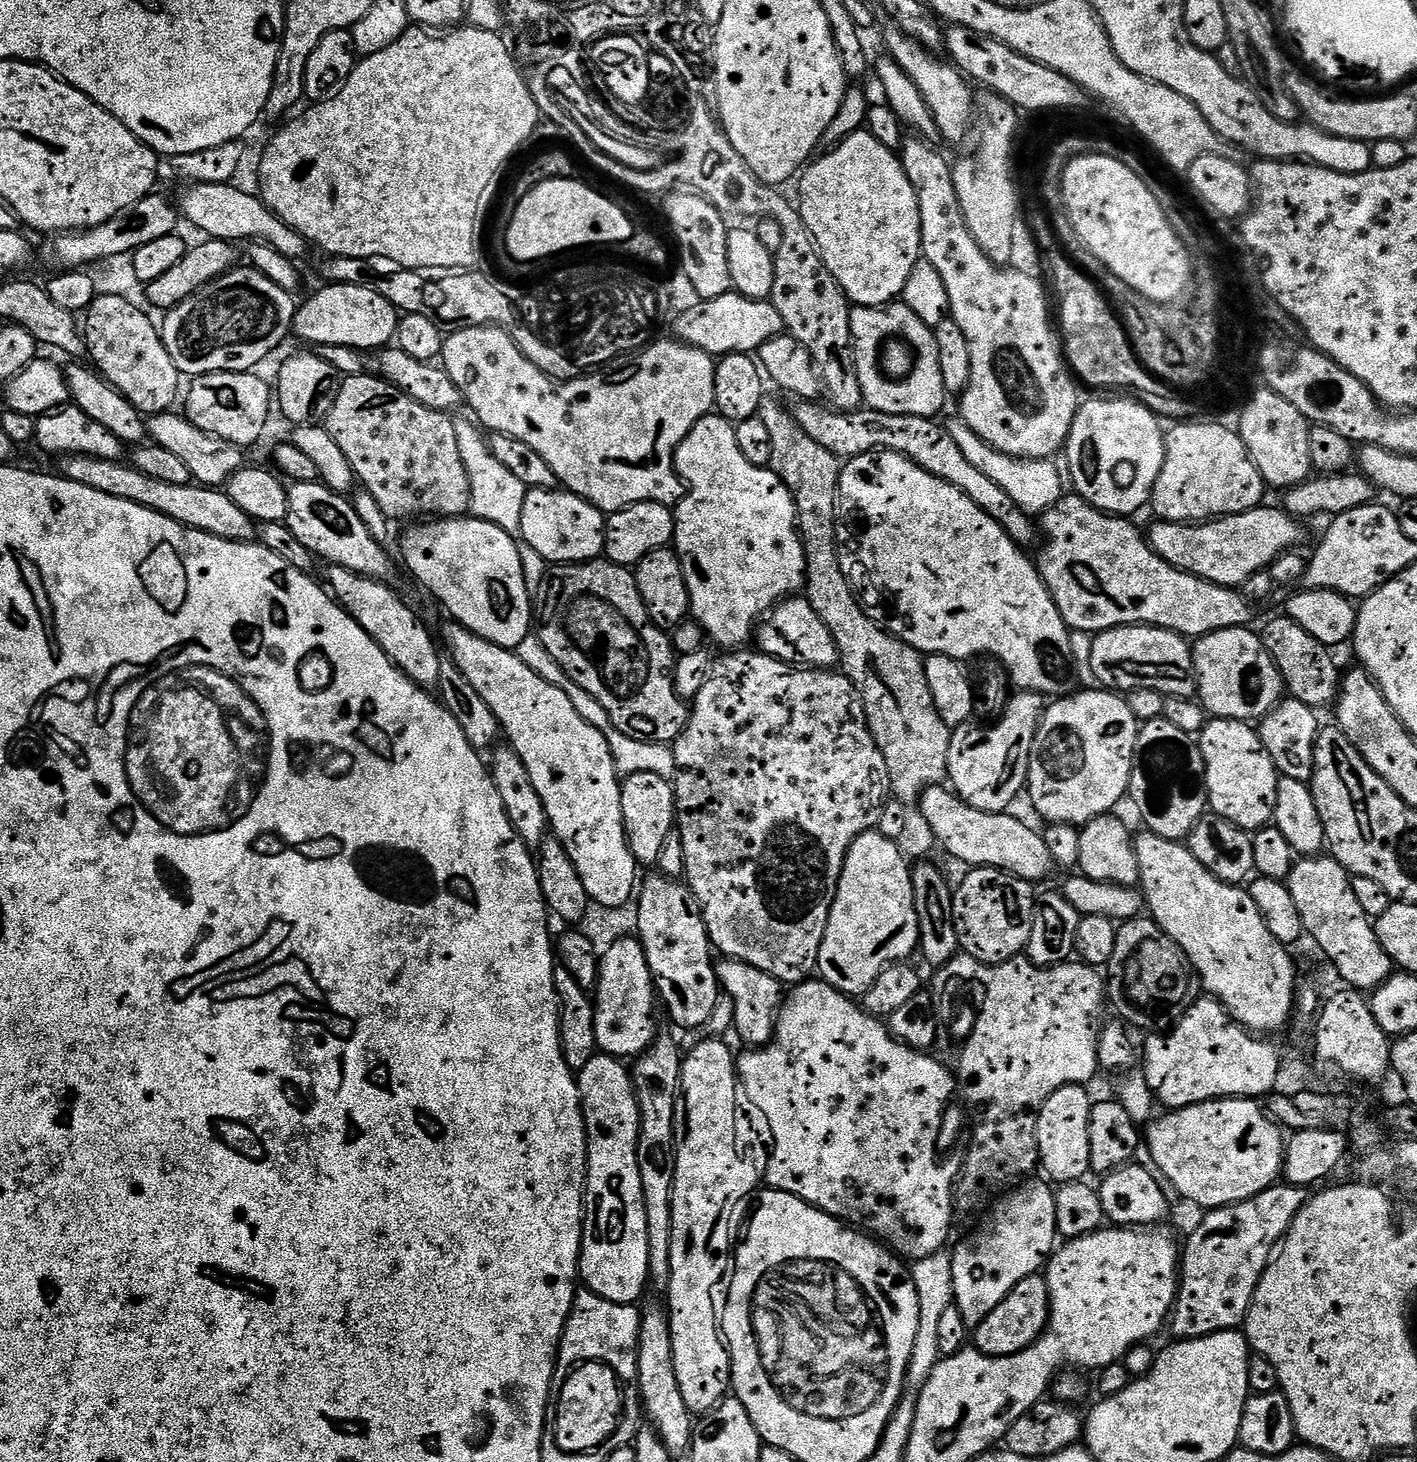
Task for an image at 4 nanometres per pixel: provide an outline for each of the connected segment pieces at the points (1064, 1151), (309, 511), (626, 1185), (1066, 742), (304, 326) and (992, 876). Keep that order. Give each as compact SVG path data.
M1067 1084L1045 1100L1039 1107L1034 1127L1038 1138L1040 1164L1056 1182L1080 1182L1089 1175L1090 1162L1090 1110L1094 1103L1093 1097L1088 1097L1087 1087L1079 1084Z
M301 480L292 482L287 485L288 489L288 518L287 525L294 534L294 538L298 538L298 542L312 552L316 558L321 561L329 560L329 565L345 568L351 572L356 572L359 576L367 576L377 582L385 579L384 575L391 570L392 564L388 561L385 545L380 544L370 534L370 530L366 526L366 522L362 522L362 518L358 514L355 503L347 495L339 492L333 492L327 484L323 482L313 482L310 480Z
M594 1054L584 1067L579 1069L578 1083L580 1086L580 1103L584 1109L584 1125L588 1131L588 1179L584 1181L584 1238L580 1241L580 1267L578 1269L581 1277L596 1276L590 1284L591 1291L597 1296L606 1298L615 1304L635 1305L636 1299L644 1292L644 1283L650 1280L650 1269L648 1267L648 1223L646 1222L646 1210L644 1209L644 1195L642 1194L642 1174L638 1170L638 1138L640 1137L640 1107L636 1101L636 1087L632 1085L632 1073L626 1067L625 1061L607 1054Z
M1080 690L1077 696L1056 698L1045 707L1030 750L1026 797L1032 808L1049 825L1083 826L1099 816L1107 816L1120 799L1128 796L1132 777L1134 746L1141 721L1131 712L1123 695L1112 690Z
M326 284L304 304L297 307L293 333L309 345L336 345L354 348L359 352L380 351L396 338L400 313L387 302L375 287L362 284Z
M973 867L952 894L952 917L963 955L982 964L1005 964L1027 949L1031 937L1033 885L999 868Z

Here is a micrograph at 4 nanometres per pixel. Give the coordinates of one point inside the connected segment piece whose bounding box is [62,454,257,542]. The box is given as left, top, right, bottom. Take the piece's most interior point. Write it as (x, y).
(203, 507)

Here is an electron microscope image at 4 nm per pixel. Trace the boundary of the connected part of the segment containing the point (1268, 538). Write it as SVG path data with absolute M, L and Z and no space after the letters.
M1280 506L1251 508L1249 512L1212 518L1207 522L1209 524L1156 522L1160 524L1153 526L1146 539L1163 560L1170 562L1170 566L1191 576L1200 576L1211 584L1239 589L1247 585L1249 576L1265 571L1279 556L1295 549L1292 547L1300 536L1300 528L1296 525L1299 523Z

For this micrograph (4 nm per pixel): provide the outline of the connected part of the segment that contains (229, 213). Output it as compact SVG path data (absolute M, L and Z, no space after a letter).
M193 183L184 192L180 200L180 208L184 216L196 228L205 232L204 236L230 242L230 240L248 240L247 242L263 242L285 258L300 262L310 249L309 241L304 235L286 226L270 209L265 206L259 195L243 192L231 184L198 184Z

